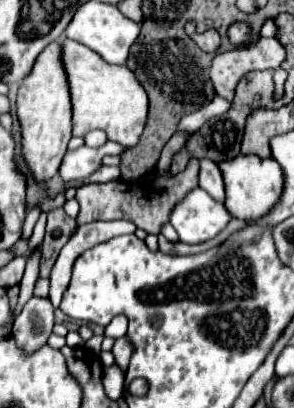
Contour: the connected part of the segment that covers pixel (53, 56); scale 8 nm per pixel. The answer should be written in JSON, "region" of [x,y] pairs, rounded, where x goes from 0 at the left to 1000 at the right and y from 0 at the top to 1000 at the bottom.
{"region":[[[211,96],[170,105],[122,145],[109,179],[61,223],[61,297],[75,316],[75,375],[129,444],[163,444],[197,424],[245,336],[245,243],[211,154]]]}

